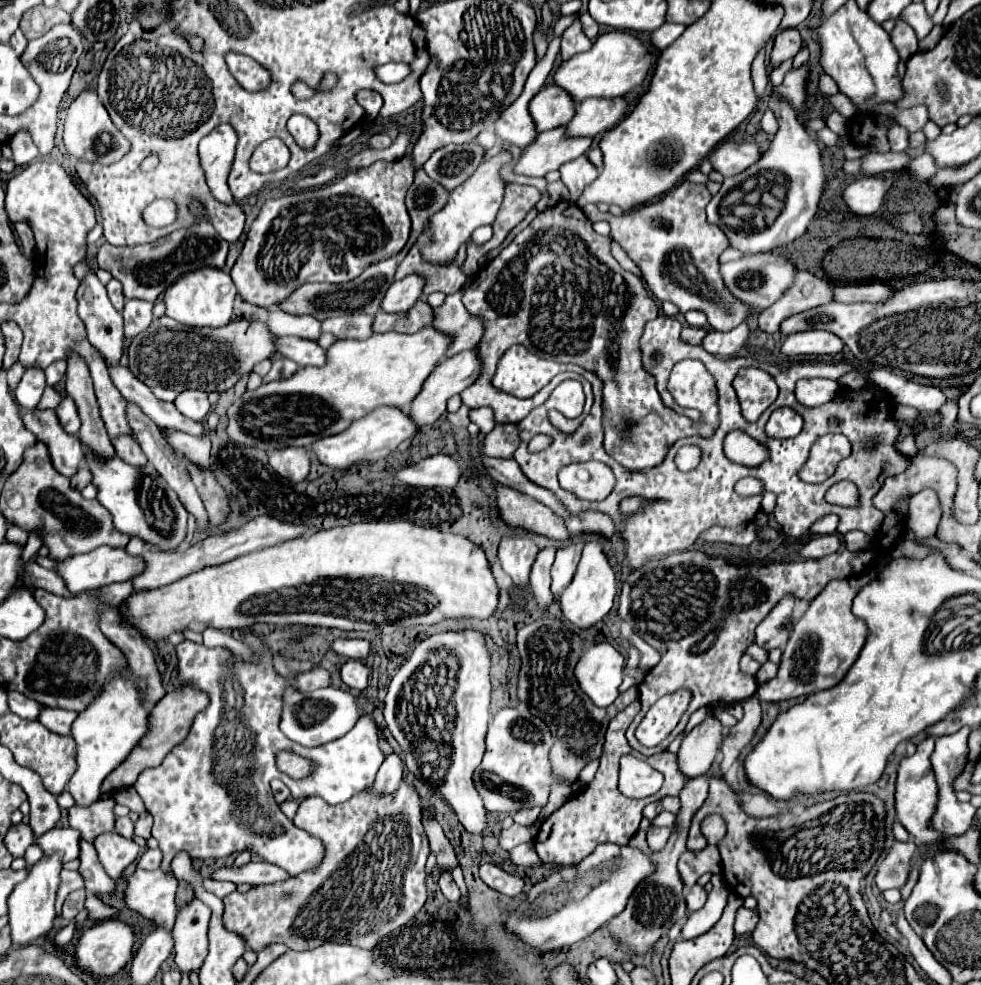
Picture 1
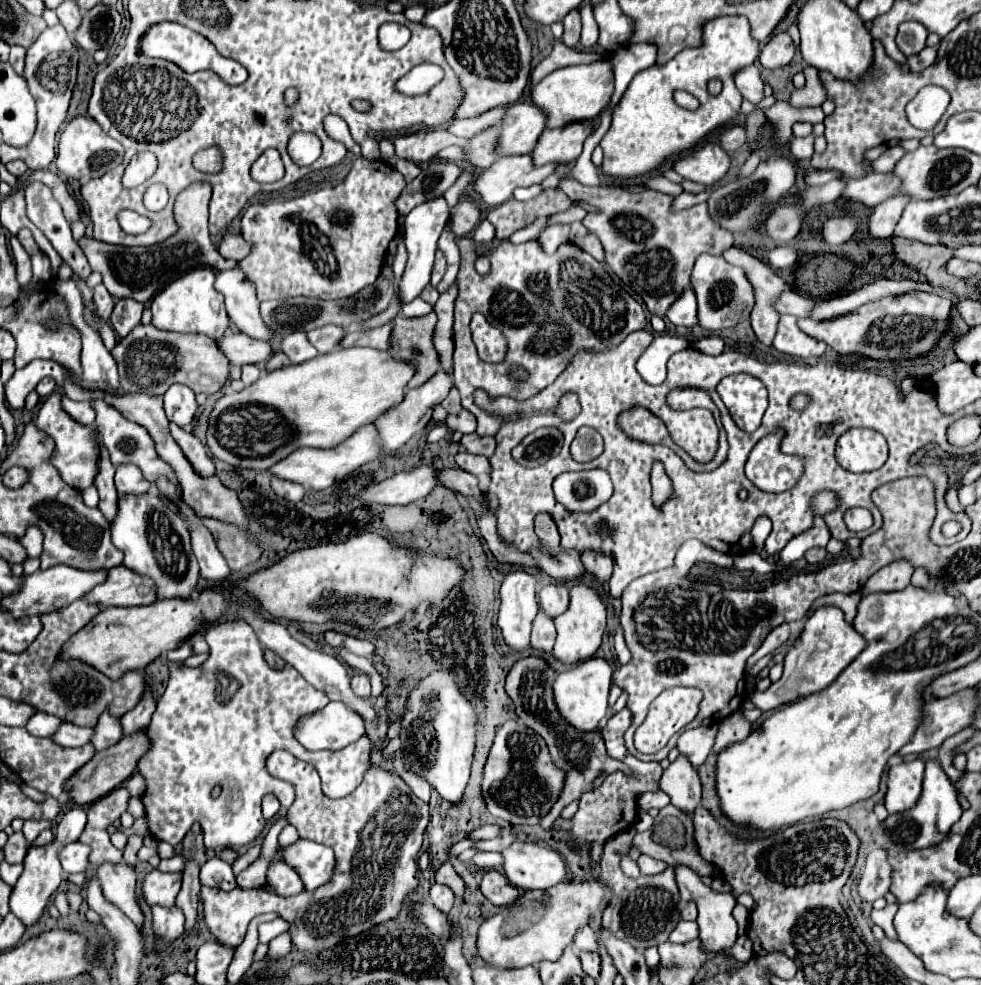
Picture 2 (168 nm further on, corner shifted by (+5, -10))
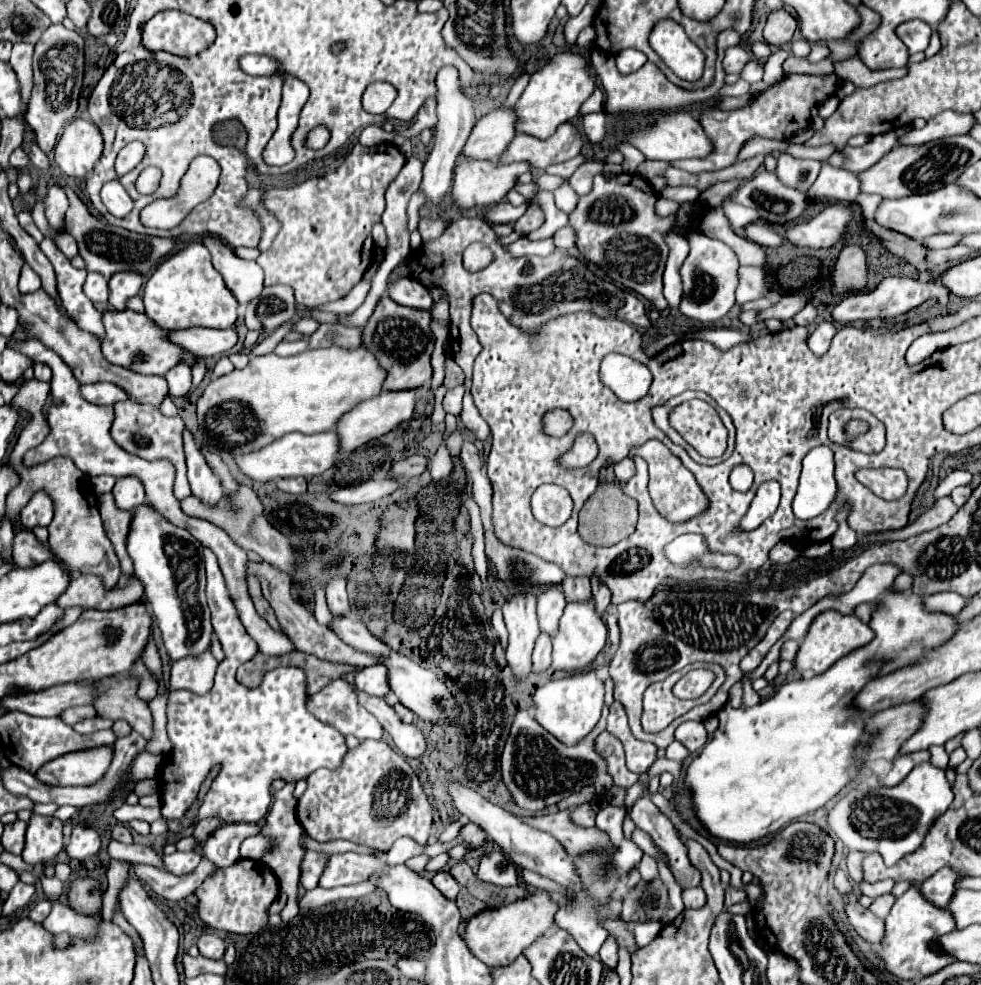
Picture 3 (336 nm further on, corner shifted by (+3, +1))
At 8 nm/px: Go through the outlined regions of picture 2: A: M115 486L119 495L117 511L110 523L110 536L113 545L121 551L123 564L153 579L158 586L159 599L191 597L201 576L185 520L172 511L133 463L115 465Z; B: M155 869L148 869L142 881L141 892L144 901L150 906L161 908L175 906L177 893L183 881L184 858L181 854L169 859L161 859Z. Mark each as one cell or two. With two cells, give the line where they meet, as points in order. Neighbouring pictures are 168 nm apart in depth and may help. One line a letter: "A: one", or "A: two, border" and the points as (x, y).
A: two, border (152, 489), (139, 493), (126, 492), (119, 494)
B: two, border (155, 869), (163, 872), (178, 870), (182, 872)

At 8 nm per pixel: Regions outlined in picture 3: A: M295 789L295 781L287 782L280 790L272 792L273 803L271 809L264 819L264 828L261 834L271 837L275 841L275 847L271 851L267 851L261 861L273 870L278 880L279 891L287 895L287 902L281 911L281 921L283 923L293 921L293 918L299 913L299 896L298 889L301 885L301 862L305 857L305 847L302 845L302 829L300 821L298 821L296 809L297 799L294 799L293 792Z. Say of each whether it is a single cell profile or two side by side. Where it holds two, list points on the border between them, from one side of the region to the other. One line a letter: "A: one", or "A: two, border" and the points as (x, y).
A: one

